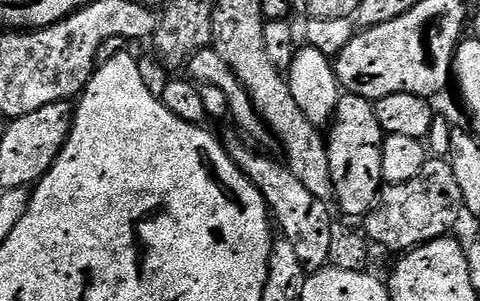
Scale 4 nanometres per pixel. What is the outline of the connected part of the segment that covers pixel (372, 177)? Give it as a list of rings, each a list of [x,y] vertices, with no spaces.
[[[353,93],[341,96],[328,130],[326,144],[334,201],[346,216],[363,218],[377,204],[376,196],[384,185],[382,147],[386,134],[375,115],[375,104]]]

